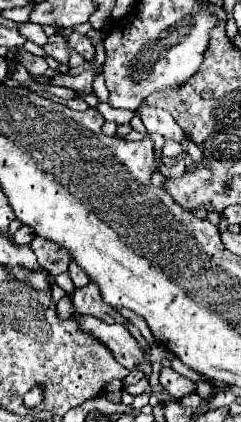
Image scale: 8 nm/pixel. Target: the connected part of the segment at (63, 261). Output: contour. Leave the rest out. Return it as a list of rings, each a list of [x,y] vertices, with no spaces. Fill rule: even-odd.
[[[32,239],[30,243],[32,251],[36,253],[36,257],[40,259],[40,265],[52,275],[56,277],[58,273],[64,273],[68,269],[68,253],[60,247],[56,247],[56,243],[48,243],[46,239]]]

